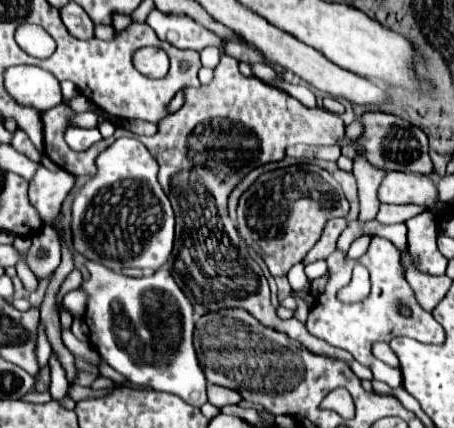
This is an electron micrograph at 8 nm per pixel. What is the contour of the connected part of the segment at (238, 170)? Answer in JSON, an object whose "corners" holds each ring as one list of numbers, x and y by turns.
{"corners":[[229,55,221,57,209,85,183,91,183,109,163,119,153,137,137,137,159,163,159,183,175,211,175,247,167,261,175,283,189,297,199,315,225,307,243,307,263,325,287,333,309,351,351,361,347,351,329,347,323,339,311,337,301,321,283,321,277,317,275,307,271,305,269,283,261,267,245,249,227,211,231,191,247,173,259,165,283,161,285,149,297,143,341,143,345,135,343,121,331,111,319,107,309,109,285,91,269,87,255,77,243,77,237,69,237,59]]}

